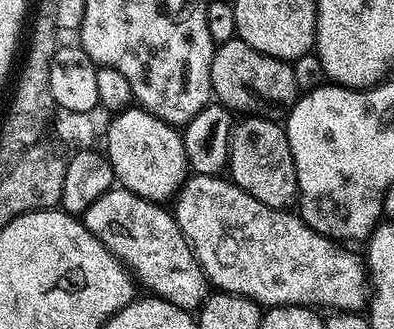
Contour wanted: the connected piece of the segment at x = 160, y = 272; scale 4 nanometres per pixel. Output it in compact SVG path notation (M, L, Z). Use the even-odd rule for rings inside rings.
M110 189L86 209L83 222L85 228L136 276L140 286L142 283L143 286L153 290L150 292L156 298L165 299L171 305L192 312L194 309L200 308L210 294L211 284L205 278L205 272L202 271L195 253L189 247L189 242L183 237L172 210L166 209L162 204L151 203L149 200L124 189Z

